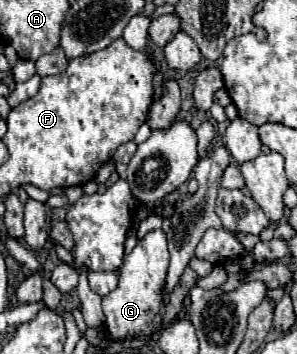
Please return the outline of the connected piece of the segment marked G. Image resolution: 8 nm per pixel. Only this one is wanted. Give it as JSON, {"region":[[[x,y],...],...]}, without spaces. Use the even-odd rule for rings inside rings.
{"region":[[[164,230],[148,232],[142,240],[138,240],[134,250],[124,258],[122,268],[118,270],[120,280],[116,290],[112,290],[102,298],[102,308],[104,308],[110,336],[124,338],[134,334],[152,334],[152,318],[164,306],[162,286],[168,270],[168,258],[170,256],[168,256]]]}

